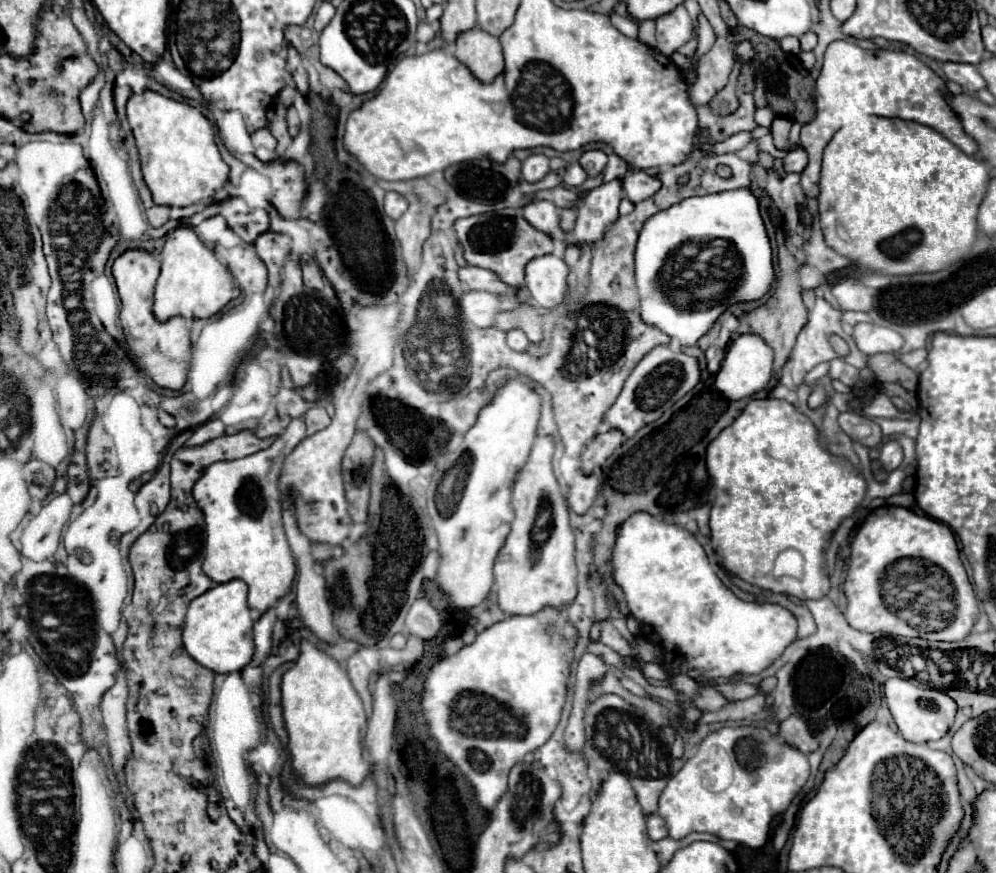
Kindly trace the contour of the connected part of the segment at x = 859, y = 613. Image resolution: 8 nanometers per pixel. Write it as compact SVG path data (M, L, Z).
M881 506L857 530L851 552L853 570L849 562L843 586L847 594L845 618L851 628L945 642L961 640L971 632L979 604L949 526L901 506Z

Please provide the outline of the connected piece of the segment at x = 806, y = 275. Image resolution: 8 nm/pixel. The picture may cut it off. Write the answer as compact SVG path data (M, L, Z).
M803 264L799 268L799 280L801 280L803 288L817 288L817 286L821 286L825 282L825 276L815 266Z

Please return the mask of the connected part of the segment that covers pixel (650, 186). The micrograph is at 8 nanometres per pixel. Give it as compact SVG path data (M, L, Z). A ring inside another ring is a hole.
M639 170L639 172L629 172L629 174L623 178L621 186L623 186L625 196L627 196L633 204L637 204L637 202L641 202L641 200L645 200L645 198L651 198L651 196L657 192L657 186L661 186L661 182L657 182L657 178L649 176L647 172Z

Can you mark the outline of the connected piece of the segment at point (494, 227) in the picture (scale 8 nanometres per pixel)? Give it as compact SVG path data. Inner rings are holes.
M513 208L461 218L453 224L453 228L457 232L459 246L463 248L463 258L467 260L467 264L495 272L507 286L515 290L521 290L525 286L525 264L531 258L553 252L553 240L529 226L521 218L521 212Z

